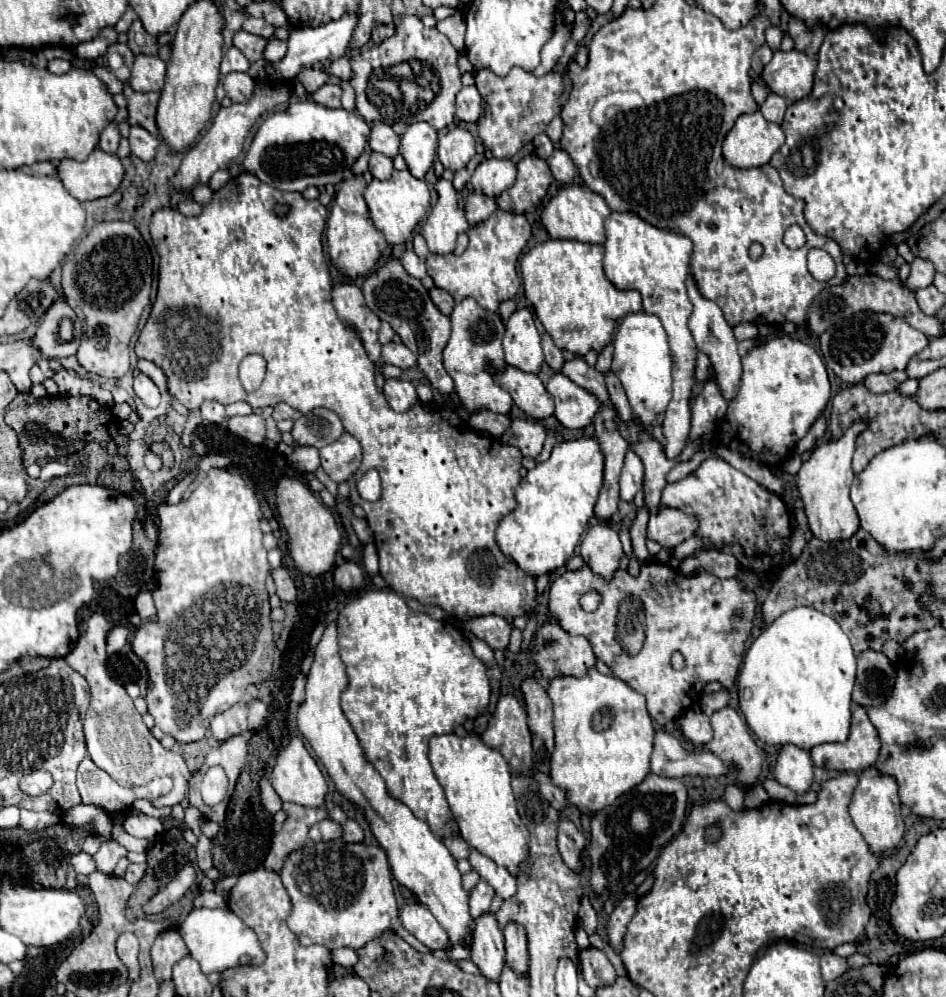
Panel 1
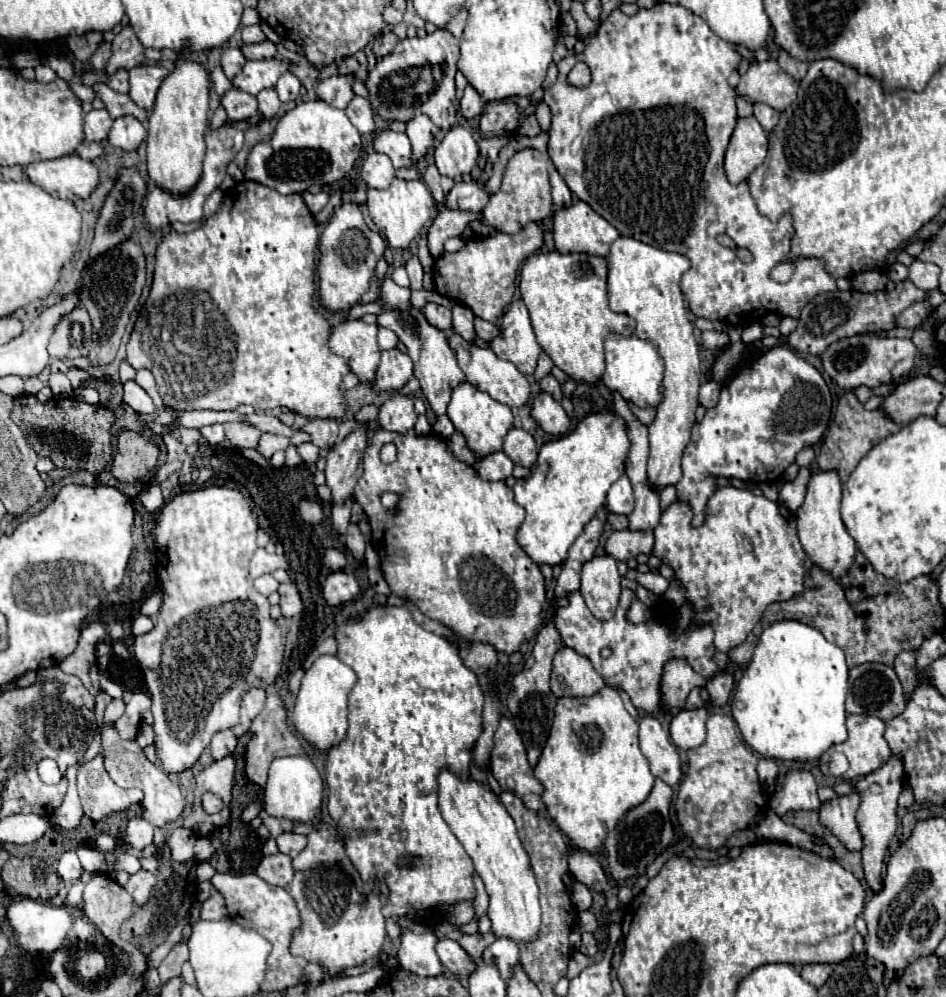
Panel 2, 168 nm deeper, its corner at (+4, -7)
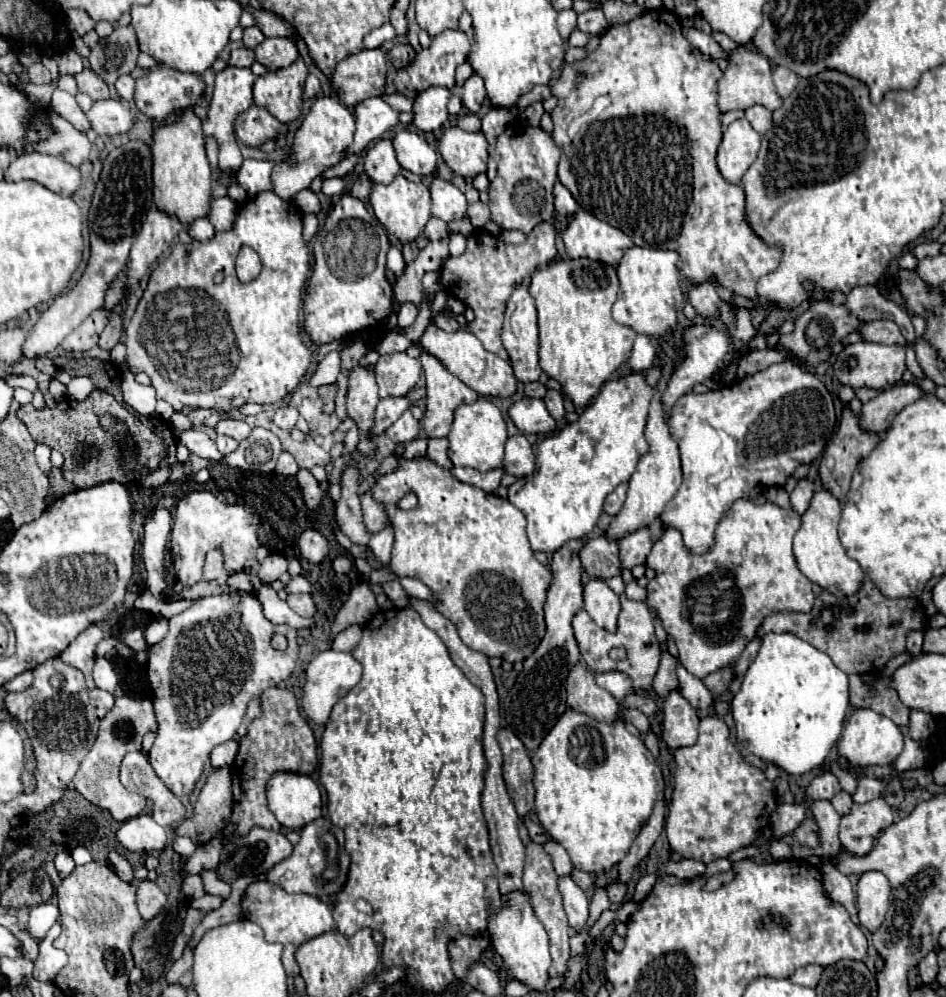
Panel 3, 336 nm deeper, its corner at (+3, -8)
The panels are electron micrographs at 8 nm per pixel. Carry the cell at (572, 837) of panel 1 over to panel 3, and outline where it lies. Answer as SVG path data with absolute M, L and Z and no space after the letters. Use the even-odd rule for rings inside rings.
M617 883L609 885L609 899L611 899L611 903L621 905L625 901L625 895L627 895L627 885L623 885L623 883L621 883L621 887Z

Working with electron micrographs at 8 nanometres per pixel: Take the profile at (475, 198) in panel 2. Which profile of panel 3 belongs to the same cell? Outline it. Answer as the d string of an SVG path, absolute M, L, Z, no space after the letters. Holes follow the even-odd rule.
M435 177L429 183L431 189L431 199L433 199L433 215L443 219L445 223L449 221L459 221L465 217L467 211L467 201L465 195L449 181Z

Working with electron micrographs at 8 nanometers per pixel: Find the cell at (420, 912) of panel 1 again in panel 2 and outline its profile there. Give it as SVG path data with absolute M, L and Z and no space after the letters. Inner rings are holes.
M438 938L436 940L436 954L440 962L458 978L468 976L474 970L474 960L462 950L462 946L452 938Z

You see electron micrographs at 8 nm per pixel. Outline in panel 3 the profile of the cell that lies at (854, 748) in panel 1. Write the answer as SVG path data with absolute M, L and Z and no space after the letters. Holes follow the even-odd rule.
M857 709L851 713L839 743L839 757L845 757L851 765L869 767L869 765L889 765L903 751L903 735L901 729L885 715L875 713L871 709Z

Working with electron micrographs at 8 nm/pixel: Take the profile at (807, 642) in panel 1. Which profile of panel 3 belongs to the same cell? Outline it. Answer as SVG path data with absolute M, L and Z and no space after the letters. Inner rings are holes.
M767 633L763 637L763 645L749 665L743 685L739 693L731 701L731 713L735 719L737 741L743 747L745 755L757 755L759 759L779 765L779 769L789 775L803 775L815 767L819 767L833 743L839 739L843 729L843 719L849 707L849 683L847 675L835 667L831 657L807 641L791 633Z

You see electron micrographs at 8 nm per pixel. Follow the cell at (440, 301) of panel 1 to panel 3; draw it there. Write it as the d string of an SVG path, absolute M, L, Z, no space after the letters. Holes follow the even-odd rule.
M435 315L435 323L437 323L437 327L441 327L443 331L447 331L447 333L455 333L455 331L459 331L463 325L459 323L459 321L455 321L455 319L451 319L451 317L443 317L443 315Z

